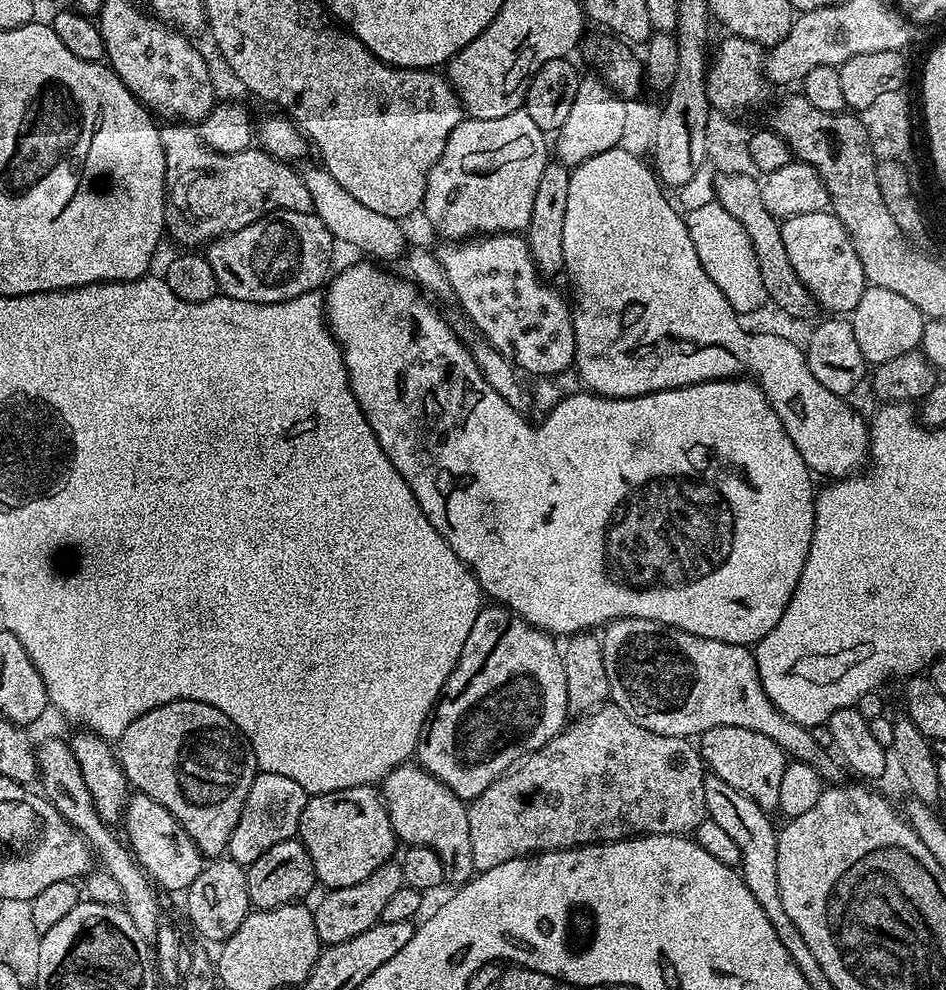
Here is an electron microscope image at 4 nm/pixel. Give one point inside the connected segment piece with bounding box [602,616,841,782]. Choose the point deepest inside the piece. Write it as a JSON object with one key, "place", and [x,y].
{"place":[671,682]}

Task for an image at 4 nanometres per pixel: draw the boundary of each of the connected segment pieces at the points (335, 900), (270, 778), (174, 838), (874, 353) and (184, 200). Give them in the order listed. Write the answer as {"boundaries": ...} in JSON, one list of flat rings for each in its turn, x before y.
{"boundaries":[[[385,862,377,866,369,876,362,878,362,882,354,882,354,886,325,891,325,896,312,908,314,926,318,930,321,945,350,942,350,938,358,938,358,934,363,934,370,930,370,926,380,923,386,902,402,887,405,887,405,883,400,863]],[[257,771,250,794,246,794,246,802,242,806,242,818,238,818,234,834,230,834,227,859,247,866,262,858,270,846,293,839,299,833,302,810,308,798,309,793,304,792,298,782,286,778,286,774]],[[133,791,129,795,128,805,124,808,123,828,128,848,135,856,137,864,148,873,149,877,161,889,164,887,168,892,187,893,194,878,198,878,198,874,204,869,206,860,196,848,190,834,182,831,176,819,170,814,170,810,166,810,166,806,158,806,154,798]],[[865,287,862,299,850,314,854,338,862,350,865,361,875,366,898,358,898,354,917,351,921,347,926,317,920,313,918,306,894,290]],[[168,122,160,128,160,137,162,138,162,150,164,151,164,157,166,158,166,178,164,179,166,185,166,200,174,211,180,215,180,221,176,225,171,225,170,236,177,240,178,243,188,243,188,246,196,246,192,244,201,244,201,246,207,245,209,242,216,239,218,236,226,236,230,232,237,232,242,230,242,226,250,226,250,222,255,220,261,220,264,216,270,216,273,214,287,214,290,212,312,212,312,199,310,198,310,190,306,186,303,175,299,171,295,172,291,163,283,160,278,160,271,156,269,152,265,152,263,148,259,146,253,146,242,150,238,154,222,154,221,152,215,152,207,148,202,143,199,131,191,123,188,122]]]}

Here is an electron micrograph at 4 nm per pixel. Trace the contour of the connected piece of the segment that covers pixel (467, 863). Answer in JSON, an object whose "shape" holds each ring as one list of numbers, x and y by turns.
{"shape":[[405,762,384,777,382,799,393,826,404,824,402,840,405,845,426,846,434,850,434,854,442,858,447,879,453,880,453,885,459,886,472,879,476,867,470,854,468,804,454,794,450,786,431,776,419,763]]}

